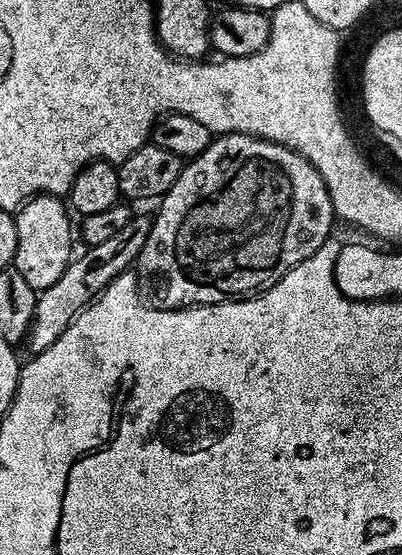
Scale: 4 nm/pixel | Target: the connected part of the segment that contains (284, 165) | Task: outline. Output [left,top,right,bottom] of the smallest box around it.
[133,133,336,309]

